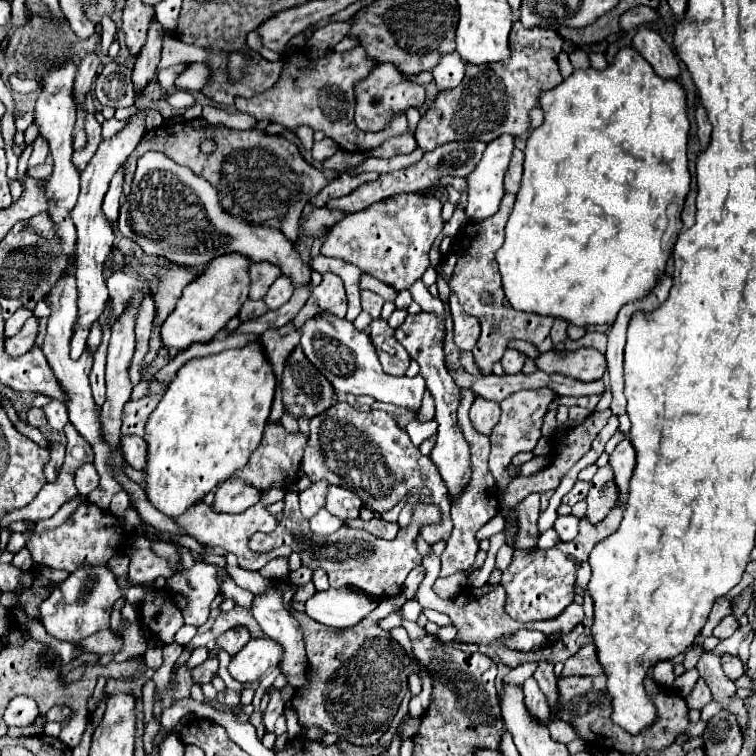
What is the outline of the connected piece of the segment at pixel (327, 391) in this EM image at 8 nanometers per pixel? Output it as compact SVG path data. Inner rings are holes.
M301 345L293 349L289 361L285 363L281 391L283 405L295 417L315 417L323 413L325 409L329 409L329 405L333 405L331 399L335 395L331 383L317 371L317 367L311 365Z

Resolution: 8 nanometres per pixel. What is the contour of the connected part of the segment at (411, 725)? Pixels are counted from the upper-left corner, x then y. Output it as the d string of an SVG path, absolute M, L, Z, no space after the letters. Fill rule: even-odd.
M422 716L417 718L411 718L407 723L399 727L401 735L403 735L403 740L413 737L419 730L422 721Z

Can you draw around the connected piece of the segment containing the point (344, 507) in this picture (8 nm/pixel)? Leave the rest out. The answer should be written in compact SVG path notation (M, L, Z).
M329 485L325 509L331 511L335 517L339 517L343 521L359 517L361 505L363 505L363 501L349 489L341 489L339 485Z

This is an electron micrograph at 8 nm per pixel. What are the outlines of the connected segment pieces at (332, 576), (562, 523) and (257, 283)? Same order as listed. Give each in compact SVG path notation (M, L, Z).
M287 495L285 503L295 505L295 511L285 513L281 523L277 525L277 529L267 535L271 541L251 541L251 549L253 551L271 551L277 547L277 541L283 541L283 543L289 541L289 545L293 545L293 551L299 551L303 565L307 565L309 569L323 567L327 571L331 587L339 589L343 585L349 585L349 587L361 589L363 593L369 593L375 597L387 597L387 595L401 593L403 581L409 575L409 571L415 569L417 565L421 565L421 555L415 549L417 533L420 532L423 525L433 524L433 522L437 524L441 520L441 512L437 505L420 503L415 506L411 525L399 529L397 537L391 541L379 539L379 537L371 535L369 531L353 529L349 525L343 525L337 533L333 533L329 537L317 537L317 535L311 535L309 521L299 511L299 497L295 495L295 501L289 501L289 495Z
M559 515L559 517L555 519L553 529L555 529L557 535L561 537L561 541L571 541L571 539L575 539L575 535L579 533L577 525L579 525L579 519L577 519L575 515Z
M257 261L257 263L251 263L249 275L251 275L251 293L249 293L249 297L251 299L263 299L269 285L281 275L281 271L275 271L275 265L269 263L269 261Z

